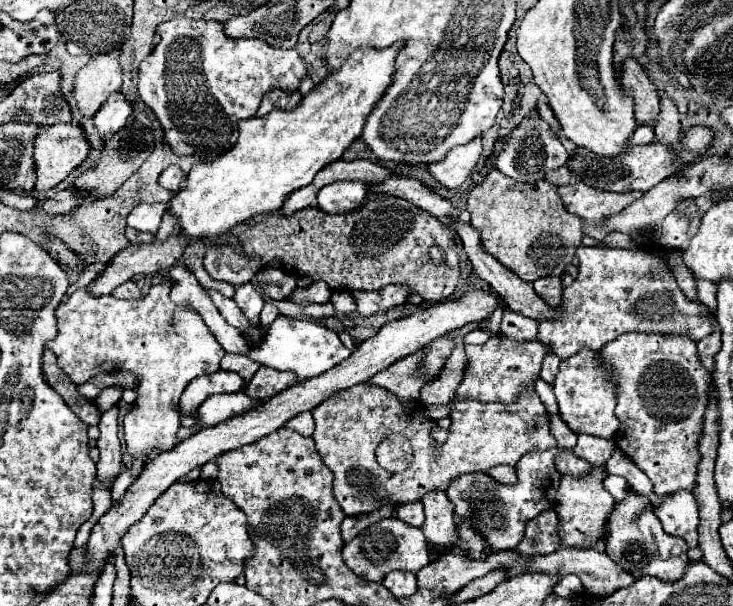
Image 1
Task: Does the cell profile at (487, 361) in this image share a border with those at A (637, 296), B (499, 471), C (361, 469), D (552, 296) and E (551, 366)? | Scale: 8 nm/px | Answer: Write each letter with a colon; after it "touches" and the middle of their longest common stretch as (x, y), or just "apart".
A: touches (546, 344)
B: apart
C: touches (492, 402)
D: apart
E: touches (541, 364)

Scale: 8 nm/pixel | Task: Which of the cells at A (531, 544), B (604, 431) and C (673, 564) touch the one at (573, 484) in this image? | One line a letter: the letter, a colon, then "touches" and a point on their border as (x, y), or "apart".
A: touches (557, 527)
B: apart
C: touches (607, 517)

